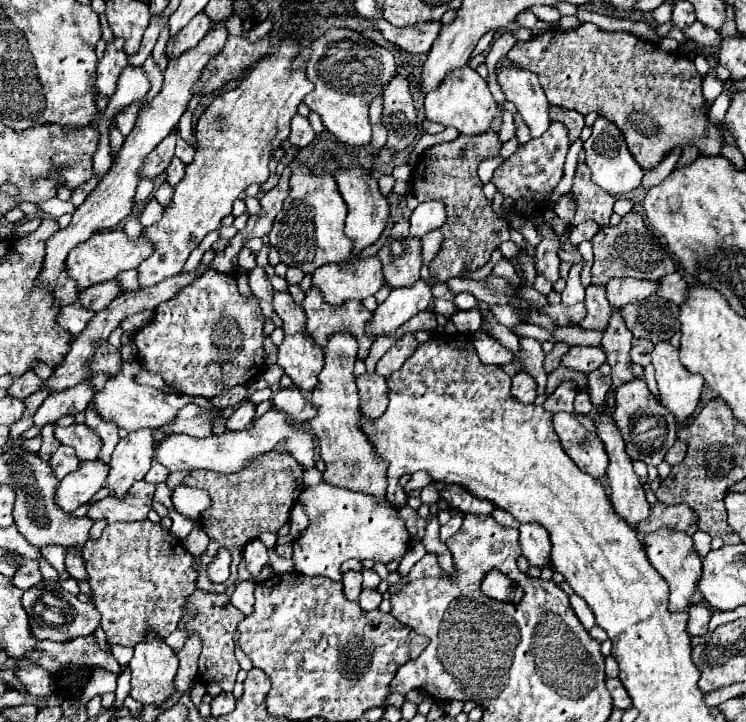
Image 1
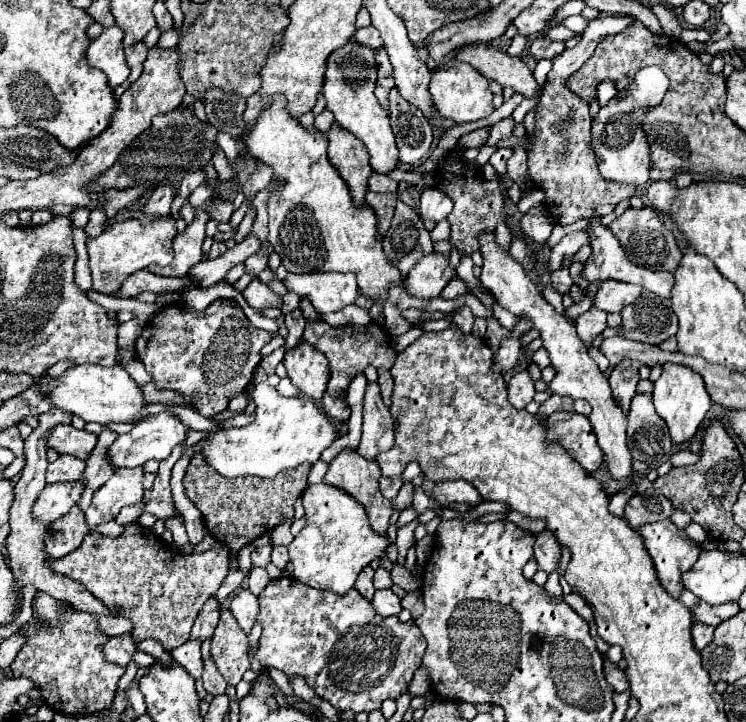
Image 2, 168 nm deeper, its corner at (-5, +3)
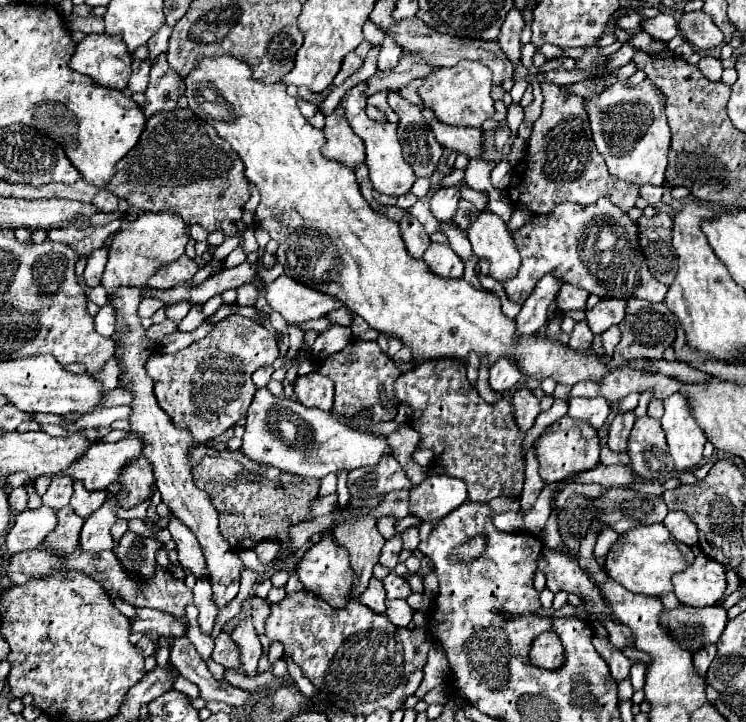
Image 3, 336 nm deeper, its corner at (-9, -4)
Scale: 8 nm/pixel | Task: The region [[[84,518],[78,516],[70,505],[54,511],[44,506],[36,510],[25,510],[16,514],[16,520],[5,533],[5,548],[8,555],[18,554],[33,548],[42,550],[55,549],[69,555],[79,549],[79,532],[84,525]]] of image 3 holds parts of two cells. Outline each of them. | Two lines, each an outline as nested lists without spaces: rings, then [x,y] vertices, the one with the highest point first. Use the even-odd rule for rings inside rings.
[[[70,505],[57,510],[57,523],[54,530],[44,537],[39,549],[55,549],[69,555],[79,549],[79,532],[84,525],[84,518],[78,516]]]
[[[44,506],[16,514],[16,520],[4,535],[8,555],[39,548],[44,537],[54,530],[57,514],[58,511]]]

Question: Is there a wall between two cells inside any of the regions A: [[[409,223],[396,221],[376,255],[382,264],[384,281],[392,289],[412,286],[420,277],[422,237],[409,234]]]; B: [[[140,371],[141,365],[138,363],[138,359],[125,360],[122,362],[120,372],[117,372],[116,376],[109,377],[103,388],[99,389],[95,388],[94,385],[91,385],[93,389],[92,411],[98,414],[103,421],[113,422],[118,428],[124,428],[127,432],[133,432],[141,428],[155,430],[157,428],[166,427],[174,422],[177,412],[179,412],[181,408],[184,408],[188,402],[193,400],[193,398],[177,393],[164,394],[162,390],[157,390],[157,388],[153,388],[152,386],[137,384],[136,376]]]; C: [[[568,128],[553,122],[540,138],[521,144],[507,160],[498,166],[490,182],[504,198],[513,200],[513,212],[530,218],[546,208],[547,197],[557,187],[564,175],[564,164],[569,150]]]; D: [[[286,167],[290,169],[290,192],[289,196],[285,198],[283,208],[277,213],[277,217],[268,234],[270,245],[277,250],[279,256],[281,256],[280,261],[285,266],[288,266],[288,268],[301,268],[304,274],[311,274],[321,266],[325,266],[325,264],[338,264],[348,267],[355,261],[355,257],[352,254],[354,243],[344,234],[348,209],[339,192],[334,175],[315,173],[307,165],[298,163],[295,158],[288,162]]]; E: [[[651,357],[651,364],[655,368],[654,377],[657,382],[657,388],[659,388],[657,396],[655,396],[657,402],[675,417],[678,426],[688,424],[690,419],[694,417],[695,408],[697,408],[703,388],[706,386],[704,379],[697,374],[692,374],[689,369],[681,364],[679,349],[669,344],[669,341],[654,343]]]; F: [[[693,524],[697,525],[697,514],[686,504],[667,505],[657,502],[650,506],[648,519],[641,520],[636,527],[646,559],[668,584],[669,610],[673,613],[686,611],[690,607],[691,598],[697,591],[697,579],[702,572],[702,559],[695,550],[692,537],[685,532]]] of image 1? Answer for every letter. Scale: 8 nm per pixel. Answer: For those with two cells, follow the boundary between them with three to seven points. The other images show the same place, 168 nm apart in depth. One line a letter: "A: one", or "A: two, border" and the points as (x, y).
A: one
B: one
C: one
D: one
E: one
F: two, border (684, 532), (662, 526), (658, 530), (650, 531), (641, 536)

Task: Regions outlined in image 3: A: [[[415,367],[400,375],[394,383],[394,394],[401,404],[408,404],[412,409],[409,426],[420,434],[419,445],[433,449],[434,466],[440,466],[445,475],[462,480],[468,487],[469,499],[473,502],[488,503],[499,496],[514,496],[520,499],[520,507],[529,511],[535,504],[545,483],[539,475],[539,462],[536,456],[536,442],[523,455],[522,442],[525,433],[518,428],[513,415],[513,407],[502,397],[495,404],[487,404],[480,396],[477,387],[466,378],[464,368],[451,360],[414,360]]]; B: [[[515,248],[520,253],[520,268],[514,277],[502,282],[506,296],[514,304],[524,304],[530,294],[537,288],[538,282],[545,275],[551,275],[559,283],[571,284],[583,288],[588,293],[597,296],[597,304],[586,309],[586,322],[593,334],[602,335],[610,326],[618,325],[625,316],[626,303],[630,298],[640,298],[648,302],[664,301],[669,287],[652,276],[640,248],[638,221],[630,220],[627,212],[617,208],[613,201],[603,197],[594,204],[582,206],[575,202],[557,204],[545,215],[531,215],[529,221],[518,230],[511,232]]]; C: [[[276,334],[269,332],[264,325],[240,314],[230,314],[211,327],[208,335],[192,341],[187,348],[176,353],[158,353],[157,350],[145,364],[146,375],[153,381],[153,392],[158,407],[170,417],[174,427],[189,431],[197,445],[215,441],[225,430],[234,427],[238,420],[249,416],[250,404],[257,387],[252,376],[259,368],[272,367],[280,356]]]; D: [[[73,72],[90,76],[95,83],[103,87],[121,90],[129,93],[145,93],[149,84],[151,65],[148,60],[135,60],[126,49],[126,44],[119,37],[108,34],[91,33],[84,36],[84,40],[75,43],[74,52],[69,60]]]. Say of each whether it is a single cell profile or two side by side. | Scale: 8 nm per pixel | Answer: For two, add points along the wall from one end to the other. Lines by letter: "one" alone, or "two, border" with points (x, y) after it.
A: two, border (524, 455), (524, 480), (519, 497)
B: two, border (598, 299), (617, 298), (626, 301)
C: one
D: two, border (133, 59), (131, 61), (131, 72), (126, 80), (127, 91)

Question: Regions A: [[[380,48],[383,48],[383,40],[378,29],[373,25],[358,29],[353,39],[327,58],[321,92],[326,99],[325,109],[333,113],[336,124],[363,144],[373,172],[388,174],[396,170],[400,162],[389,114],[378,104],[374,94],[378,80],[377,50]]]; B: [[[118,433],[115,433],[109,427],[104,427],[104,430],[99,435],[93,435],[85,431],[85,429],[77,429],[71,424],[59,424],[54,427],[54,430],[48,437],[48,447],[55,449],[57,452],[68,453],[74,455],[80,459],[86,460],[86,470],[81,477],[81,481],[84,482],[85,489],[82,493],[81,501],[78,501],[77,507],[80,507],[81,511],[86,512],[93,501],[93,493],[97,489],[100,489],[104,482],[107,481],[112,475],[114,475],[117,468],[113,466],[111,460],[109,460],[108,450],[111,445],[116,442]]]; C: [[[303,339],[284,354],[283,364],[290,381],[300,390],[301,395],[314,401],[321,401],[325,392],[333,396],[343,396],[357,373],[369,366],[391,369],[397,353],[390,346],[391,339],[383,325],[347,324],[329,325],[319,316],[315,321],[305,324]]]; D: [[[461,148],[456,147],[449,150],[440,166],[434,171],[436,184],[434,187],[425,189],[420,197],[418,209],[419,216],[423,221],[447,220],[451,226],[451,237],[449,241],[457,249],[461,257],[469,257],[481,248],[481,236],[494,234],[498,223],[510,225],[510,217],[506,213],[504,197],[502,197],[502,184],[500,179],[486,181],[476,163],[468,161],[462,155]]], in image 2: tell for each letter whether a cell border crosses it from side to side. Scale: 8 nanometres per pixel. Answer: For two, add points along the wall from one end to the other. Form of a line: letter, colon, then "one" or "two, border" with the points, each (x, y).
A: two, border (353, 38), (365, 44), (376, 50)
B: two, border (97, 436), (95, 445), (87, 459)
C: two, border (302, 339), (313, 344), (326, 357), (329, 371), (326, 384), (327, 391)
D: two, border (433, 187), (443, 192), (452, 202), (447, 219)

